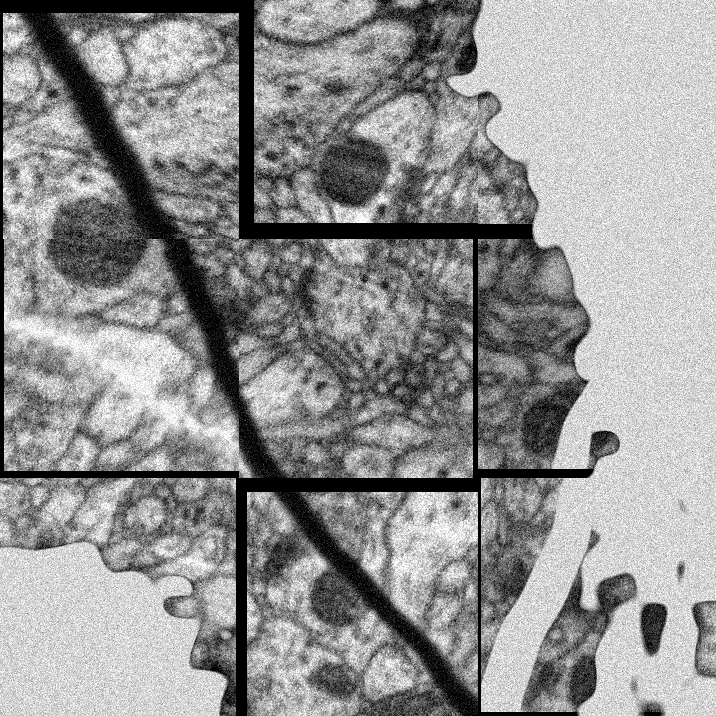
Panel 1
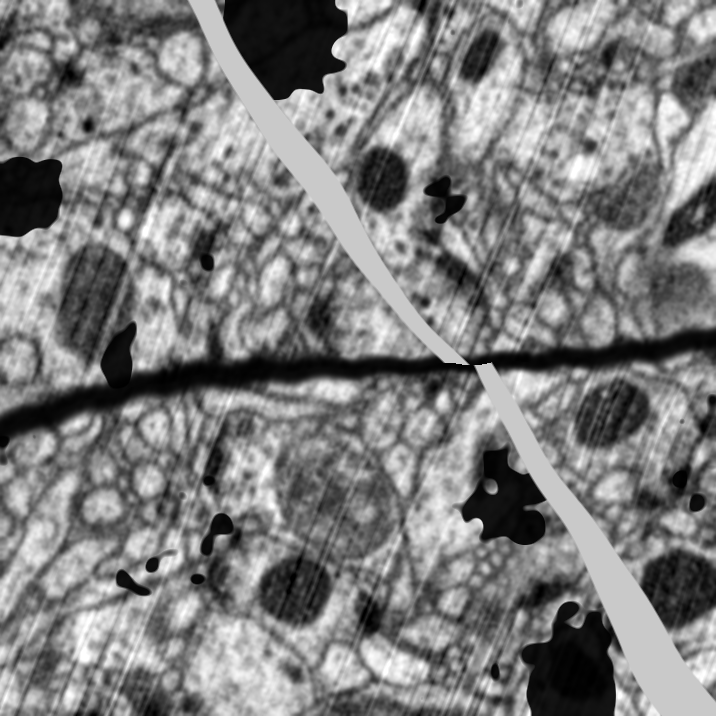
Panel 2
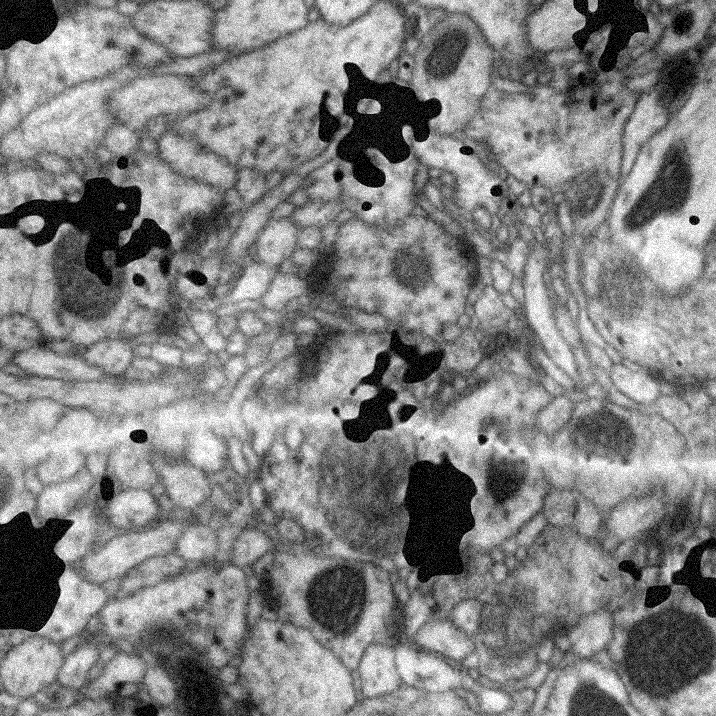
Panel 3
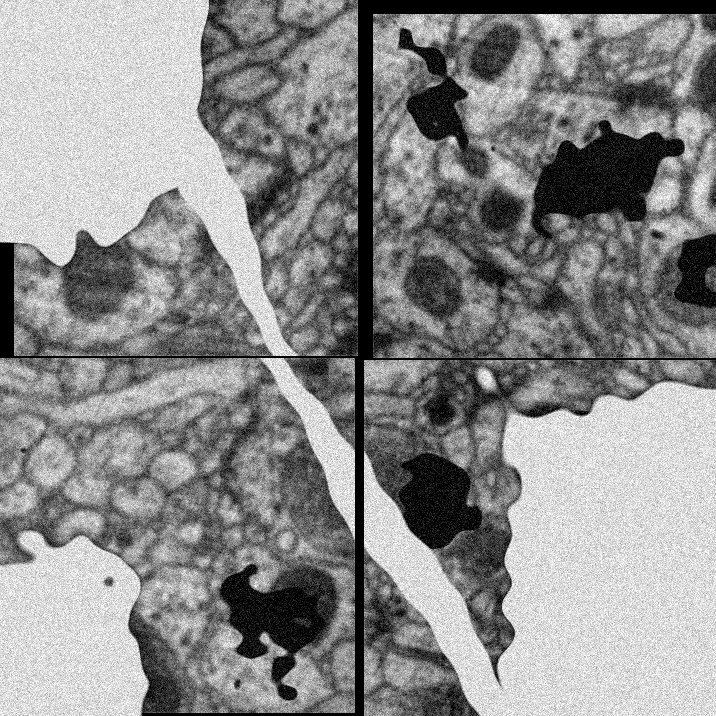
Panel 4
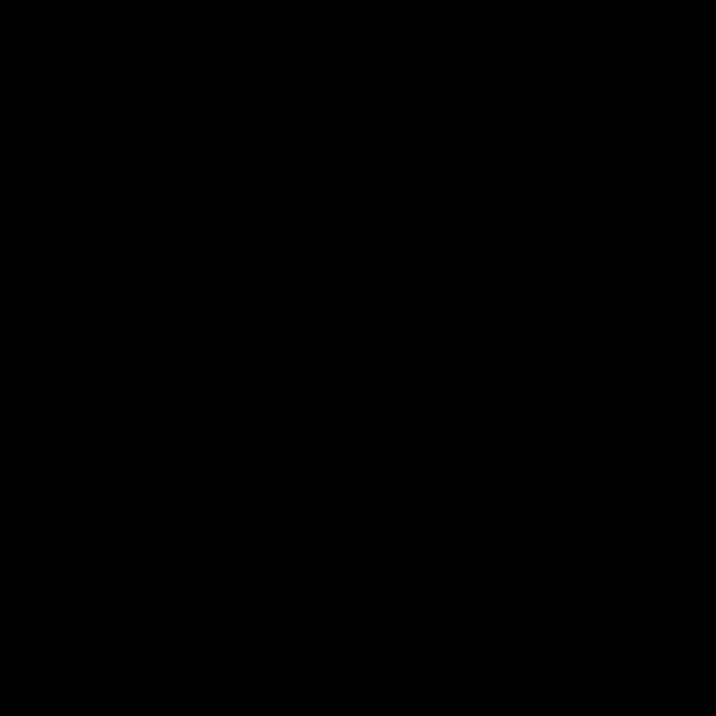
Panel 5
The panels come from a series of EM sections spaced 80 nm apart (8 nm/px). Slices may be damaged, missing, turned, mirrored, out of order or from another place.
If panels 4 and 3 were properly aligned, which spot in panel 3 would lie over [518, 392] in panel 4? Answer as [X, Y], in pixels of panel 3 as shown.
[477, 393]

